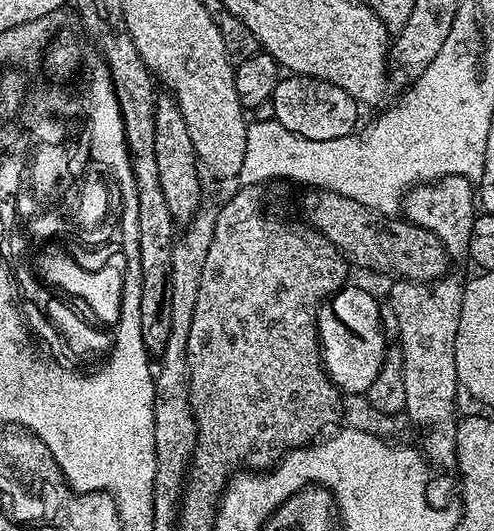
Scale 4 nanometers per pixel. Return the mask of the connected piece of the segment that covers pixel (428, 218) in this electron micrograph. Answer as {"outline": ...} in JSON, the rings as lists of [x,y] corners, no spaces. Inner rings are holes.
{"outline":[[[446,175],[443,179],[430,183],[420,183],[403,196],[401,211],[406,222],[414,223],[416,227],[424,227],[426,231],[435,234],[452,260],[467,259],[469,229],[473,229],[477,214],[477,191],[472,180],[460,175]]]}

